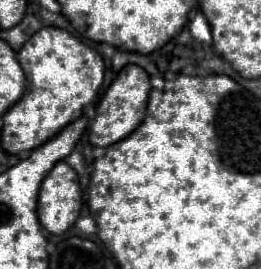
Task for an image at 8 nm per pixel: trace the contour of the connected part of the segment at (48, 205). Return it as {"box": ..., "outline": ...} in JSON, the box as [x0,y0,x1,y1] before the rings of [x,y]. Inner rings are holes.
{"box":[38,161,82,233],"outline":[[[58,161],[48,177],[42,181],[38,197],[38,219],[48,233],[64,233],[80,215],[82,191],[76,171]]]}

